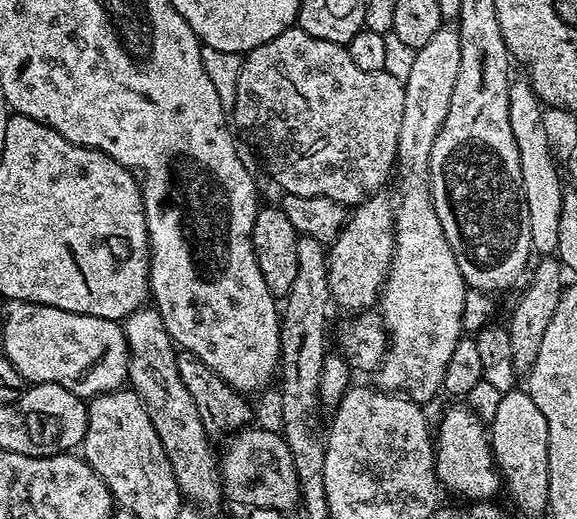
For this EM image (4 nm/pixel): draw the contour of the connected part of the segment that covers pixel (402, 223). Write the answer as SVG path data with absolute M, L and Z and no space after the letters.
M445 23L428 40L426 47L416 50L410 79L404 81L406 107L402 110L402 128L398 131L396 152L398 177L400 173L400 202L397 200L394 205L396 250L378 302L378 312L388 332L390 348L384 358L384 364L378 370L378 385L385 391L407 391L417 403L425 403L424 401L430 400L436 392L441 392L446 363L450 363L450 355L454 355L454 347L458 347L465 332L464 300L469 290L464 284L458 259L454 259L454 251L446 239L446 231L442 231L438 211L432 202L432 186L428 180L430 151L434 147L434 139L438 139L438 131L442 131L442 123L446 123L446 111L450 111L454 83L458 80L458 63L462 63L460 30L455 24Z

